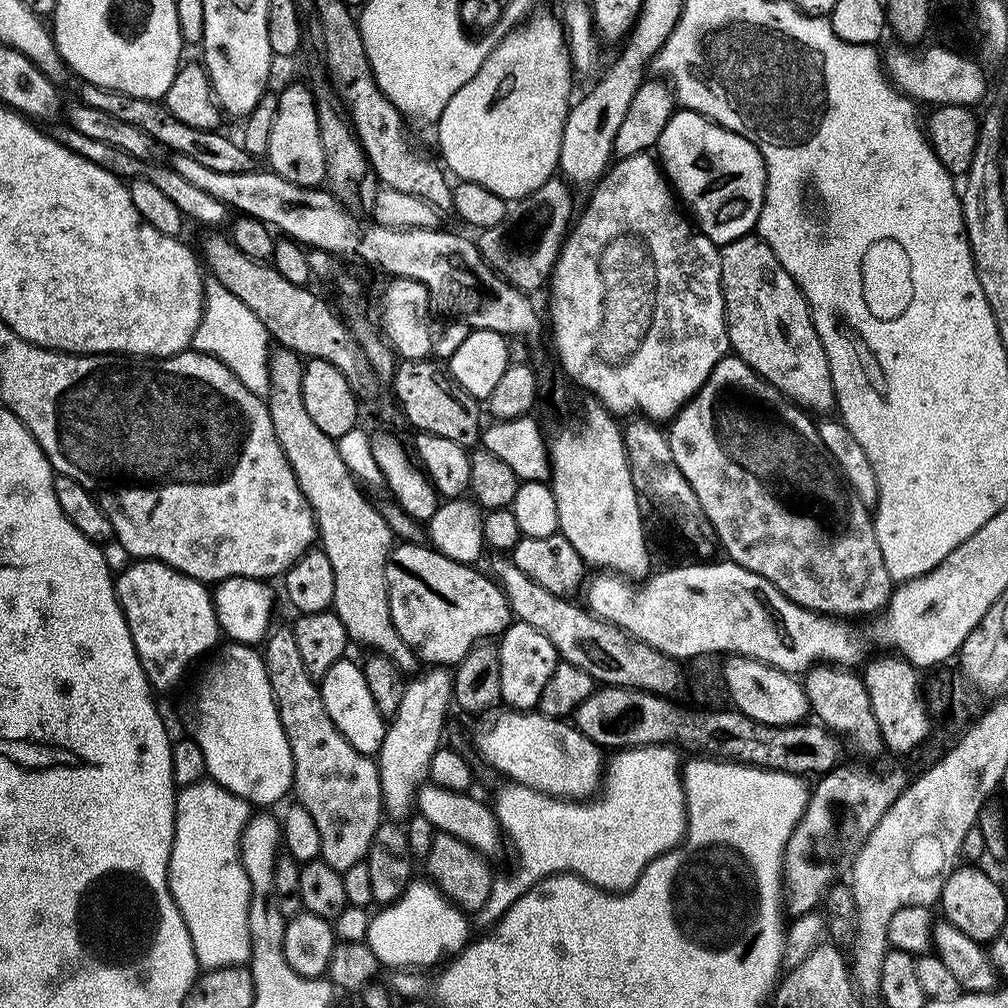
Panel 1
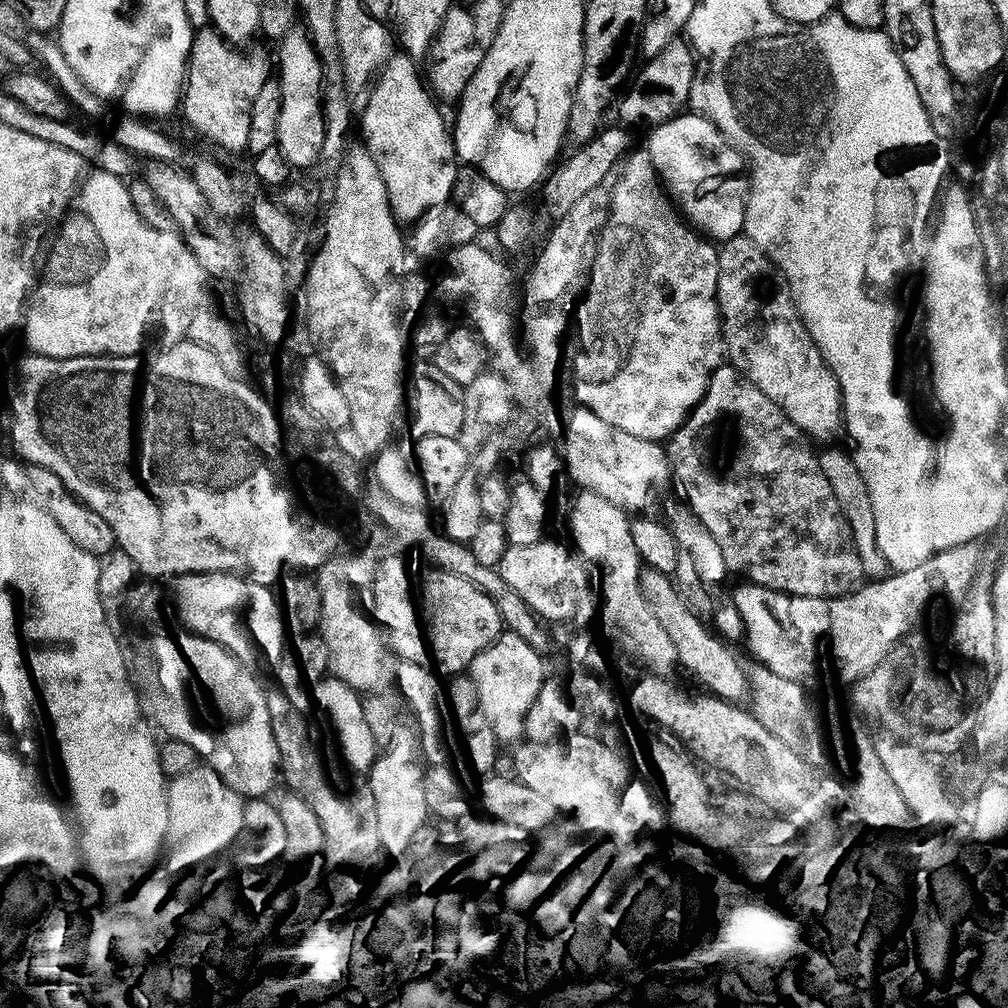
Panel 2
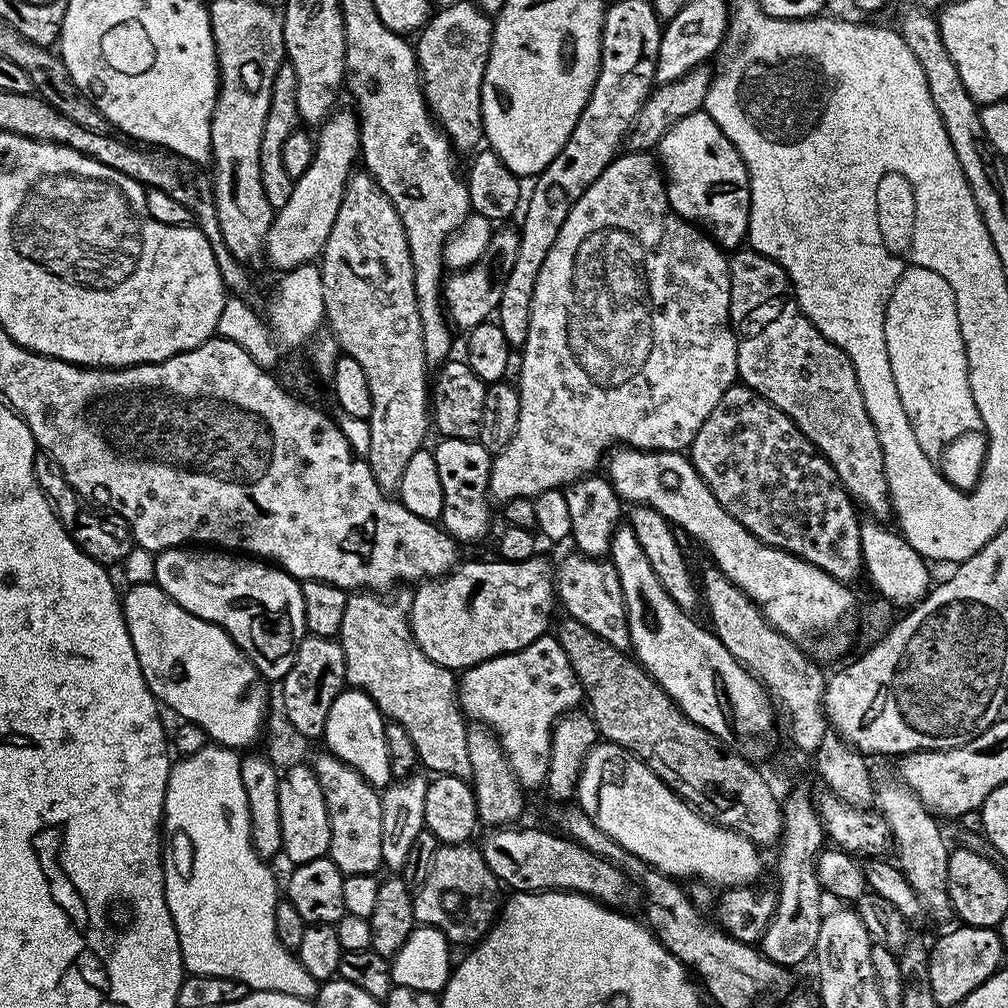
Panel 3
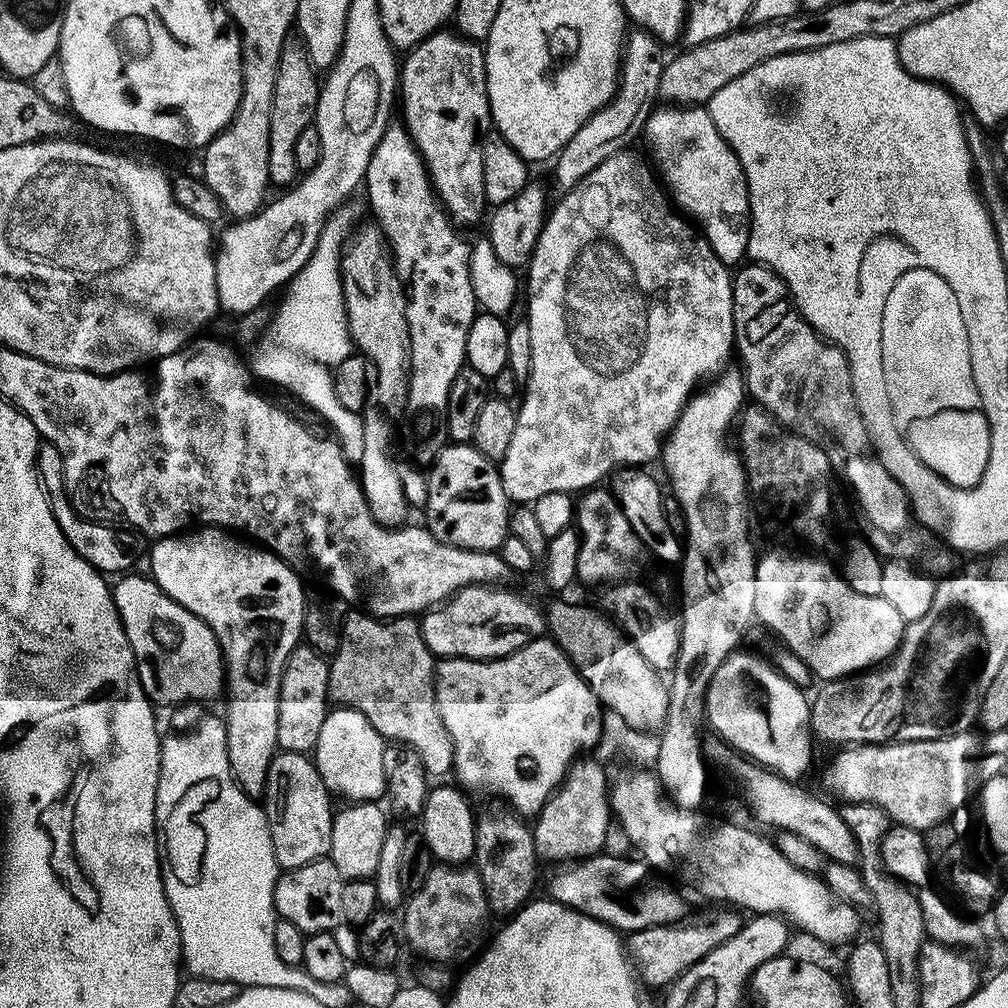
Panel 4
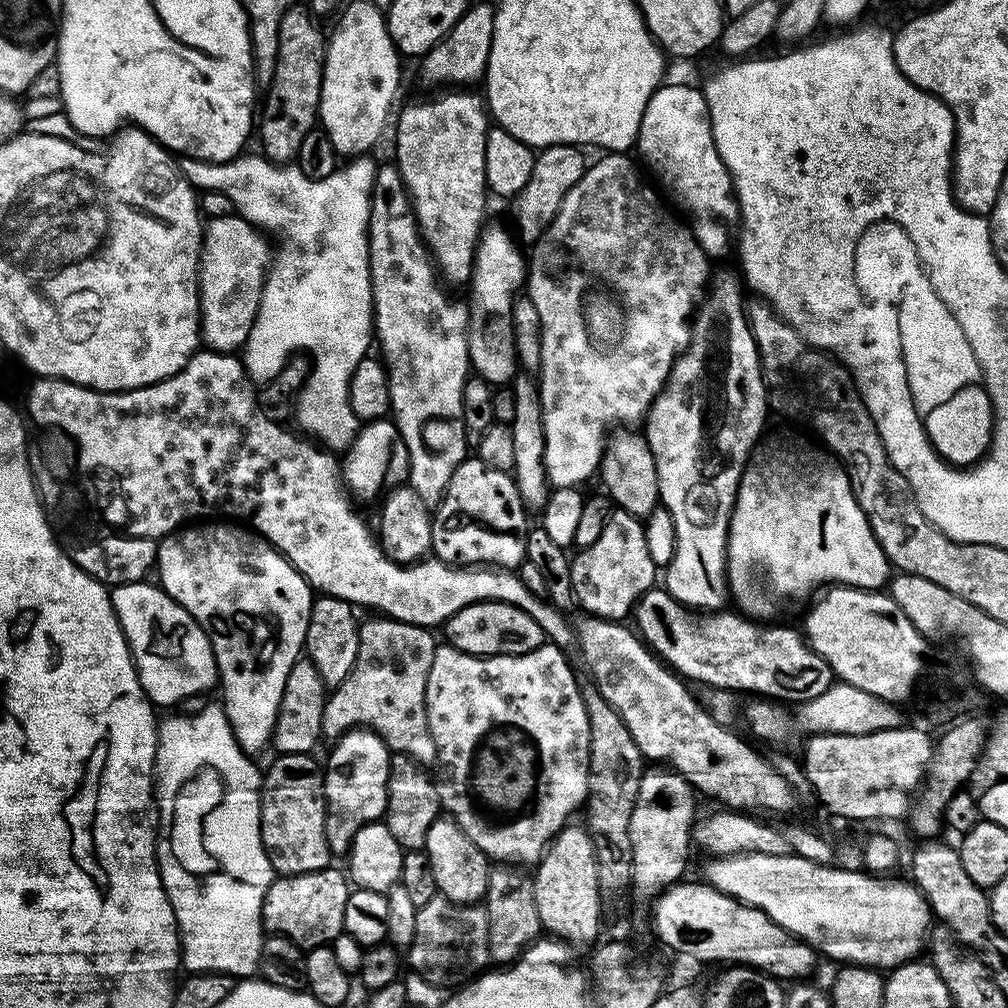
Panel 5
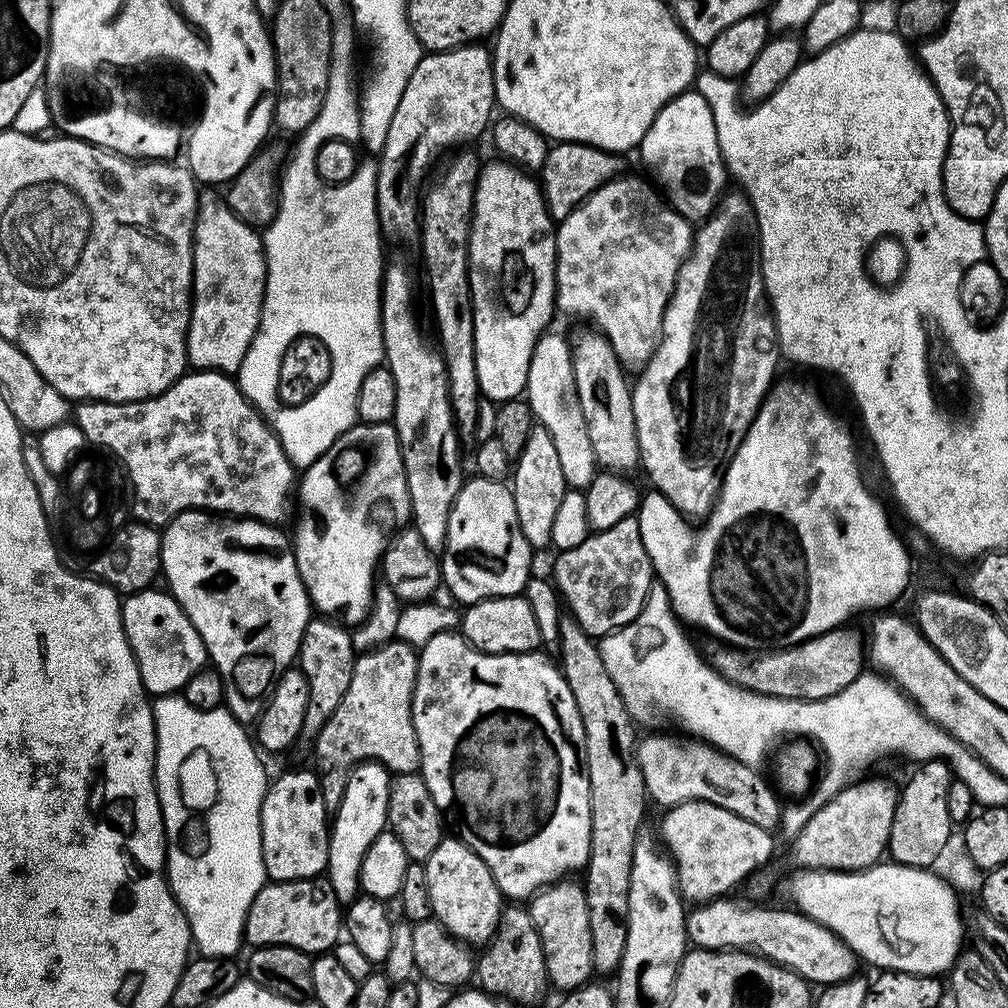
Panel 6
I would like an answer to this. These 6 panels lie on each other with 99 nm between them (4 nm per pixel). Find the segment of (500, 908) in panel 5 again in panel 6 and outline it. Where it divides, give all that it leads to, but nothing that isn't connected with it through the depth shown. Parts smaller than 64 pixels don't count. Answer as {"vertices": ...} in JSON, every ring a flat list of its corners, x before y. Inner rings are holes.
{"vertices":[[508,906,501,911,500,925,479,953,474,980,489,996,507,1000,513,1005,532,1004,544,991,549,991,546,958,542,950,542,938,530,918,527,907]]}

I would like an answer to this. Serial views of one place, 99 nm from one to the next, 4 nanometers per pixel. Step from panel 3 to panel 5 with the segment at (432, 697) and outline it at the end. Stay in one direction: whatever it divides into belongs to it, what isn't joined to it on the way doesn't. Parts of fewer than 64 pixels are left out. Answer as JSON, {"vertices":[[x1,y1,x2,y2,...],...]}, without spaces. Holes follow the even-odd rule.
{"vertices":[[391,618,378,619,365,619,361,623,356,665,337,688,327,693,322,714,322,733,327,739,329,736,329,741,335,742,344,733,361,728,383,738,393,753,408,756,425,766,435,765,436,747,426,714,426,678,434,662,438,640,432,637,433,633,429,629,417,624,407,624]]}

